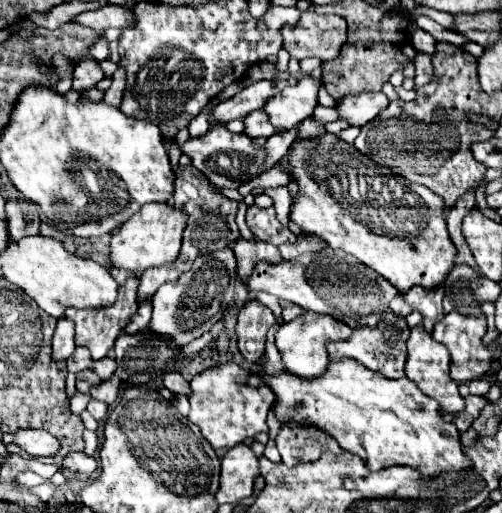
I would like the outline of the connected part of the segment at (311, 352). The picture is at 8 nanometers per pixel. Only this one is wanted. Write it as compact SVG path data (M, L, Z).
M304 312L302 316L284 322L278 332L276 332L276 346L282 354L284 368L290 370L292 374L298 374L300 378L316 378L326 370L328 366L328 354L326 354L326 344L332 340L342 340L352 334L352 328L346 326L342 320L324 316L324 314L314 314L314 312Z

